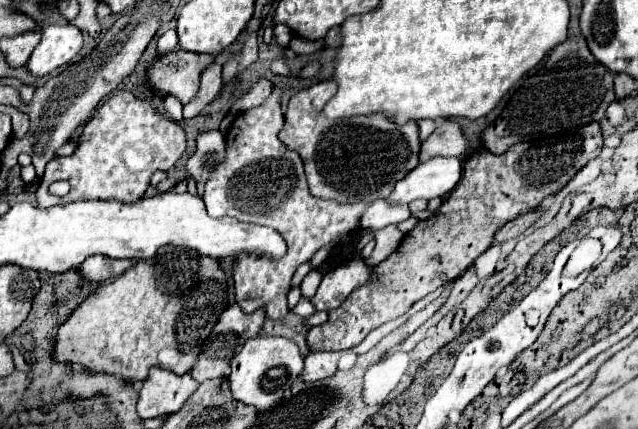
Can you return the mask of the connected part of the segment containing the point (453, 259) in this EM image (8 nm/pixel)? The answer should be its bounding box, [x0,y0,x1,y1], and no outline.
[307,123,603,351]

